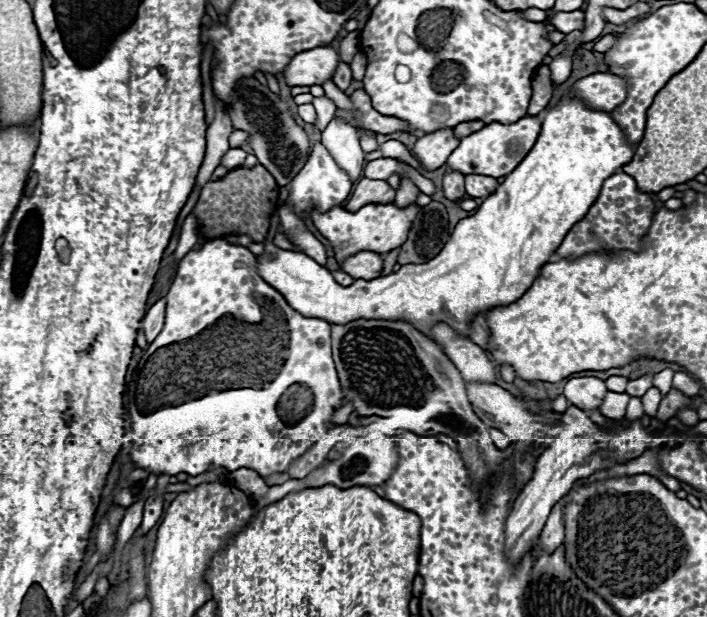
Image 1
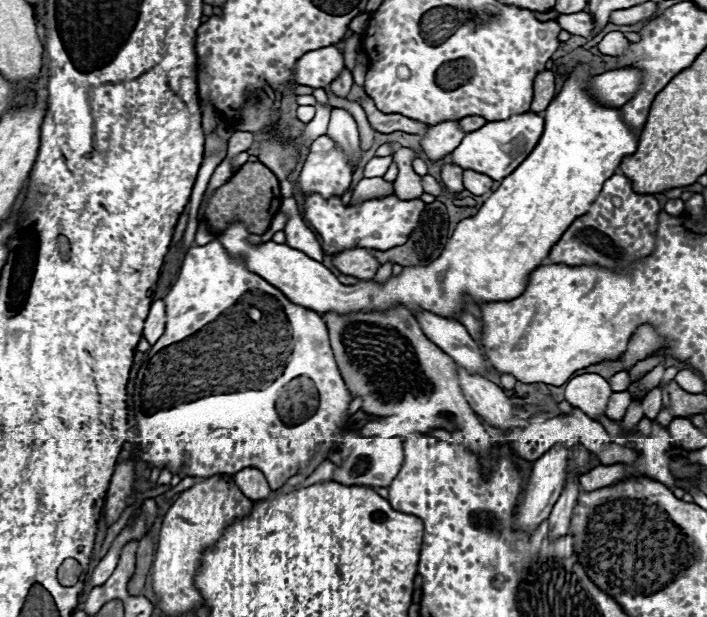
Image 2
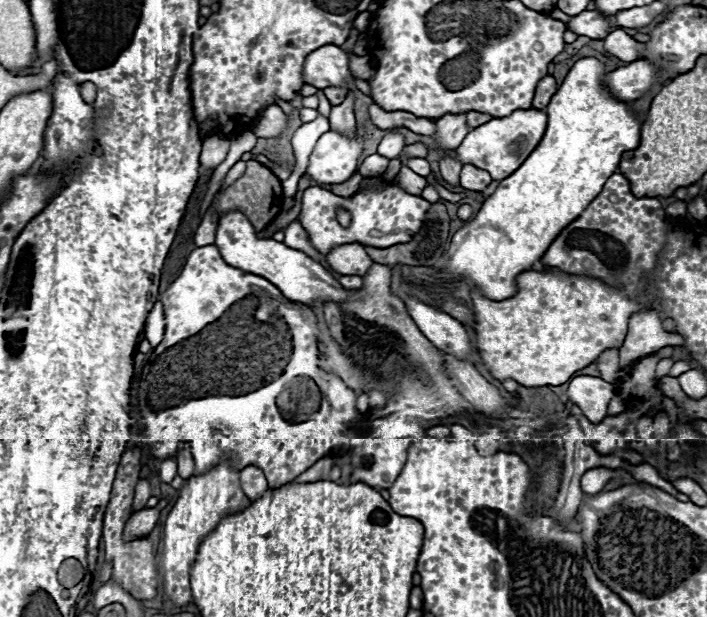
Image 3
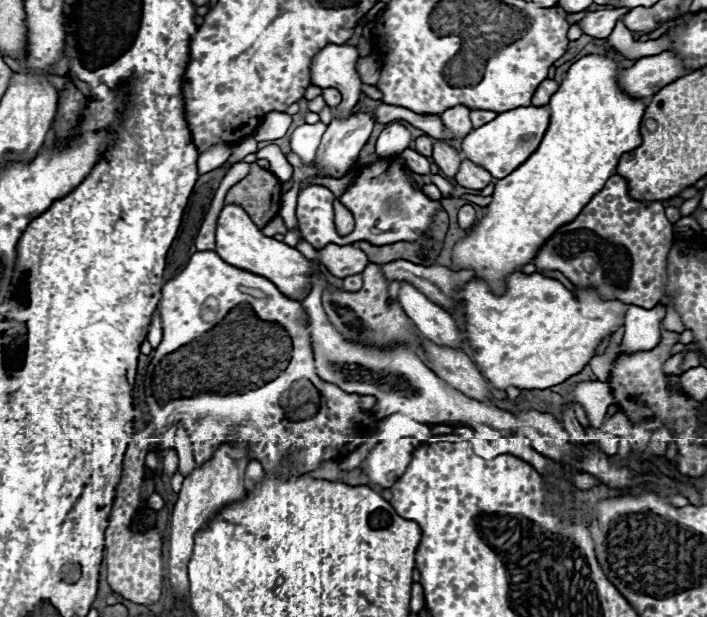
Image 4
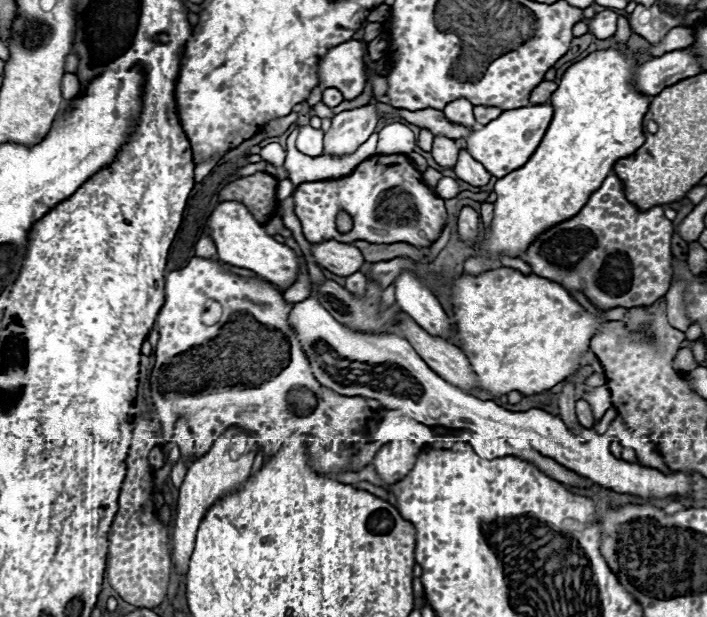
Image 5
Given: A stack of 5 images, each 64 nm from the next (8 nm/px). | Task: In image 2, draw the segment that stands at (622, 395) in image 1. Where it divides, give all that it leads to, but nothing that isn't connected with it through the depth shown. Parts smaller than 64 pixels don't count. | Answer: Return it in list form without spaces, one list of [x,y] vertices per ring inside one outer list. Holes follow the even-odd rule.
[[[614,392],[610,396],[610,400],[608,400],[608,406],[606,406],[606,412],[604,414],[610,420],[622,420],[630,402],[632,402],[632,396],[628,392]]]

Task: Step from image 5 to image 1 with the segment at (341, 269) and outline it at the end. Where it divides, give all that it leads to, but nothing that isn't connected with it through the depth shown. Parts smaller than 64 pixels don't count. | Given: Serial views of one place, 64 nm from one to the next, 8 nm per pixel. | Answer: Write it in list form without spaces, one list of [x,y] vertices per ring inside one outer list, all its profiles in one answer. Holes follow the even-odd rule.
[[[358,252],[350,256],[344,264],[342,270],[348,270],[352,278],[378,278],[382,274],[382,256],[376,252]]]

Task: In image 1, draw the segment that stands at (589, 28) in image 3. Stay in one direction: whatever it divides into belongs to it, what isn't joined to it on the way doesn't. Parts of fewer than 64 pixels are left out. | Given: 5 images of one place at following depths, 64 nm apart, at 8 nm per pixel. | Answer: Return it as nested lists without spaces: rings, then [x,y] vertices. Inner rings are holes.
[[[548,10],[548,22],[558,30],[558,32],[572,32],[572,30],[582,30],[584,26],[584,12],[582,10],[574,10],[574,12],[554,12]]]

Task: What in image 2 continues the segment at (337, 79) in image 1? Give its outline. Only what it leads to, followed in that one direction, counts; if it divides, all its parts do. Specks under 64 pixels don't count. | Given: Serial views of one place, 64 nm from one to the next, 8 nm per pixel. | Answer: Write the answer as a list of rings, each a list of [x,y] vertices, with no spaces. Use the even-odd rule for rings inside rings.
[[[344,68],[340,72],[340,76],[330,84],[330,90],[336,94],[336,96],[342,96],[346,98],[348,92],[350,92],[350,86],[352,86],[352,72],[348,68]]]

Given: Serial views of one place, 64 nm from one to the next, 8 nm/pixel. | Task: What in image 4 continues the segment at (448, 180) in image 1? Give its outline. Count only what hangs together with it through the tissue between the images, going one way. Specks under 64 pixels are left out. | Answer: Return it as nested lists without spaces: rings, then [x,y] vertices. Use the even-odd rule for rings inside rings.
[[[438,142],[434,146],[434,162],[442,170],[442,174],[452,180],[458,174],[462,158],[460,158],[460,154],[458,154],[458,150],[454,146],[450,146],[448,142]]]

